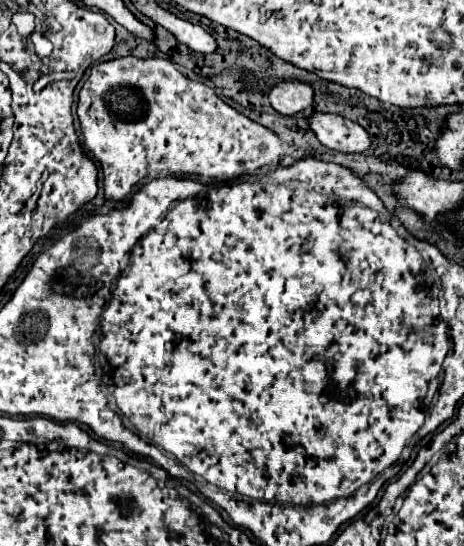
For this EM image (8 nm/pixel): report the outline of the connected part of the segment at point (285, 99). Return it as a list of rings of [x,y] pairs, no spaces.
[[[280,82],[270,92],[272,108],[286,116],[292,116],[296,112],[310,108],[312,98],[314,98],[312,86],[302,82]]]

